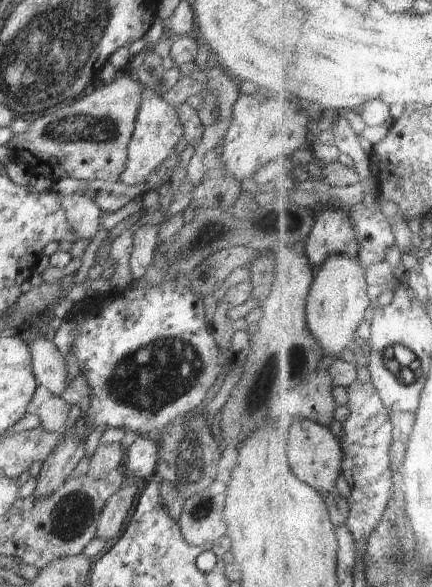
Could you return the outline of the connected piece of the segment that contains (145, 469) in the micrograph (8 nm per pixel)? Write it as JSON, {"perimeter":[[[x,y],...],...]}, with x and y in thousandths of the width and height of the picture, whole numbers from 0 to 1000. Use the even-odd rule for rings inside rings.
{"perimeter":[[[322,743],[294,765],[294,787],[287,797],[303,799],[313,813],[340,816],[359,806],[366,782],[363,755],[340,748],[340,743]]]}

